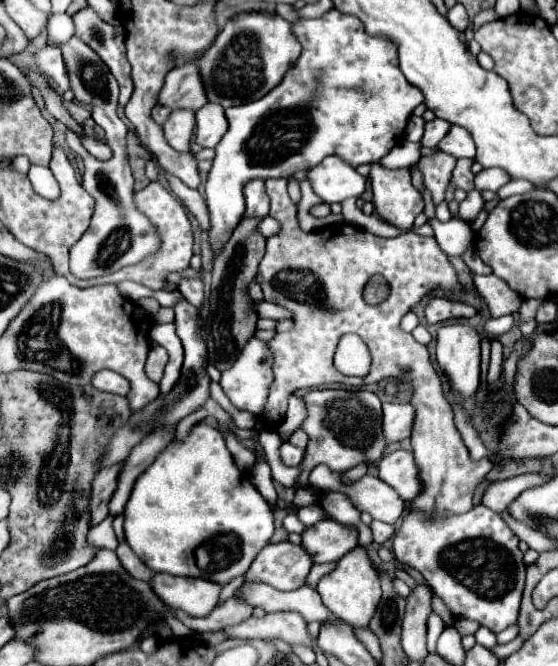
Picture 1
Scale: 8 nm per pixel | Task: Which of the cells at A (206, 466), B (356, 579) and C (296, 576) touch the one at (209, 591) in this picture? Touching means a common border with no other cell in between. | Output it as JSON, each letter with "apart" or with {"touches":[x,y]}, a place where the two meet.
{"A":{"touches":[191,576]},"B":"apart","C":"apart"}

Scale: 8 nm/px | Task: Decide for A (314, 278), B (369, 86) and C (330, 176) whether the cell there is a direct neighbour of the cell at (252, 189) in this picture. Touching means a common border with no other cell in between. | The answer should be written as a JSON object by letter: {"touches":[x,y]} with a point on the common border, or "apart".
{"A":{"touches":[268,196]},"B":{"touches":[243,193]},"C":"apart"}

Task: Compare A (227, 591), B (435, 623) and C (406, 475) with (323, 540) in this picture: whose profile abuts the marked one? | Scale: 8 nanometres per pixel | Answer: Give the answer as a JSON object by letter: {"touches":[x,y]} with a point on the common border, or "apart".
{"A":"apart","B":"apart","C":"apart"}

